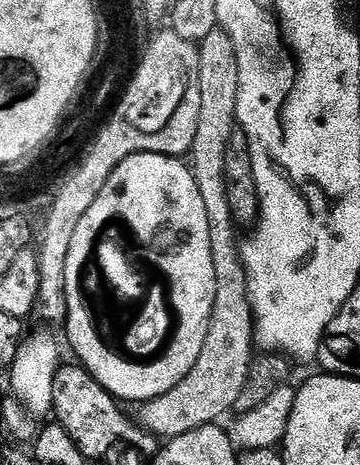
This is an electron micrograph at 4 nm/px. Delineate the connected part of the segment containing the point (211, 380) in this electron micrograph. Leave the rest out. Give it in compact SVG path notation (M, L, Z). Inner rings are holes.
M216 29L198 43L199 71L197 72L197 88L201 92L201 112L197 116L197 136L193 136L193 148L189 155L191 175L197 180L197 188L201 188L201 200L205 200L205 212L209 212L209 248L213 248L213 272L215 273L215 295L213 296L213 316L209 320L209 332L205 336L205 345L201 347L201 356L197 356L197 364L169 392L157 396L153 400L142 403L138 407L138 425L148 430L160 440L170 440L177 436L185 436L185 432L193 432L193 428L210 426L220 421L222 414L232 413L237 404L237 396L241 396L241 388L245 388L245 380L249 376L253 351L256 349L255 319L251 312L251 299L247 297L247 269L243 266L241 238L238 238L237 227L229 212L229 196L225 196L225 152L227 141L237 129L235 109L237 108L237 56L229 36L224 30Z

